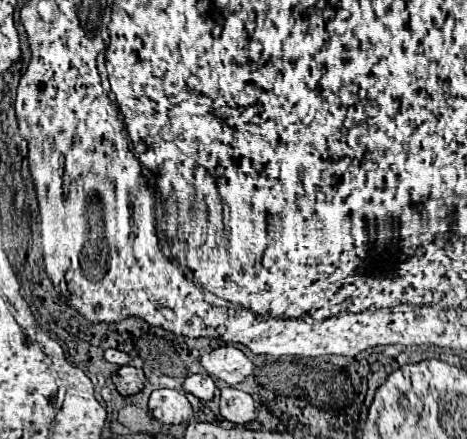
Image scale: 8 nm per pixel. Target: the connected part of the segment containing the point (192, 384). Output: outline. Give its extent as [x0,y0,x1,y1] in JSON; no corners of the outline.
[183,375,215,401]

